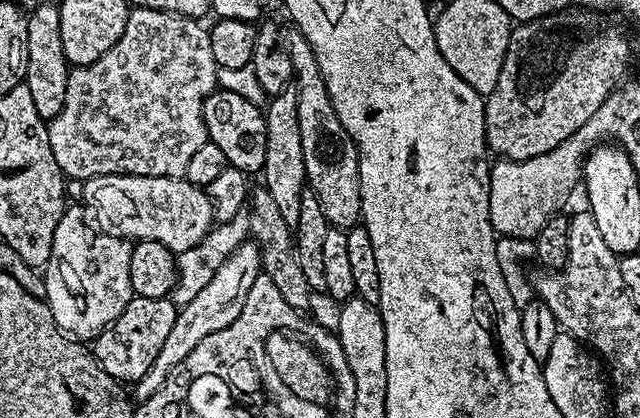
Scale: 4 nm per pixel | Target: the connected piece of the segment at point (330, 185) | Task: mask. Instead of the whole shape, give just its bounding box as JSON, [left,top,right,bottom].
[285,30,362,230]

